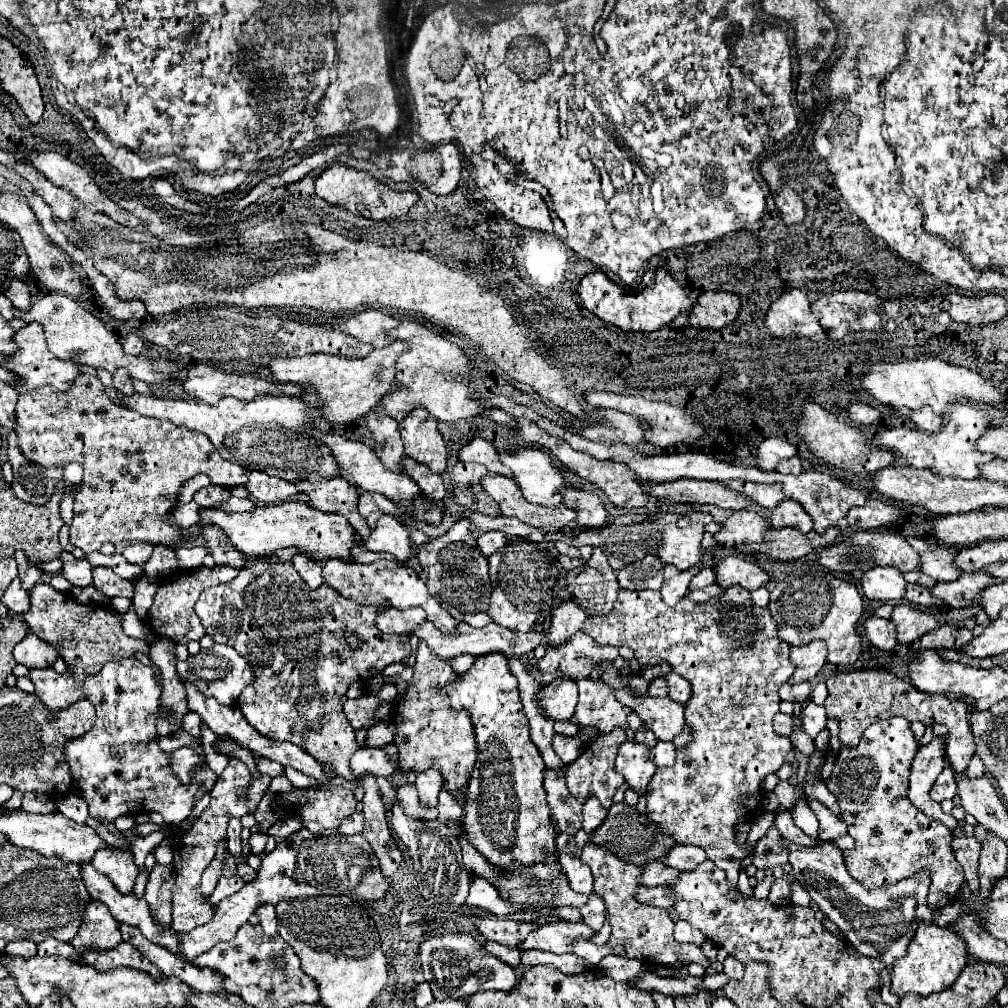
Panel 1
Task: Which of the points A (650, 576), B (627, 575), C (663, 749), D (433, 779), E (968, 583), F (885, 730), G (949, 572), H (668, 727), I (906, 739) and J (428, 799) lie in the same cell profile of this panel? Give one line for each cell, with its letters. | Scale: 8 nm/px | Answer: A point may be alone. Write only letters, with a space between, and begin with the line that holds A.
A B
C
D J
E
F I
G
H

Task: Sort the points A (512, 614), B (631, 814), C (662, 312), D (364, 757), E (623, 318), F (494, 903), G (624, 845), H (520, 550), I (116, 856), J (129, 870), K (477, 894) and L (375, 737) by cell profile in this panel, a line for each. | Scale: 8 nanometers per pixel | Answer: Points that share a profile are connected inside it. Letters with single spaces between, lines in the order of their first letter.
A H
B G
C E
D
F K
I J
L

